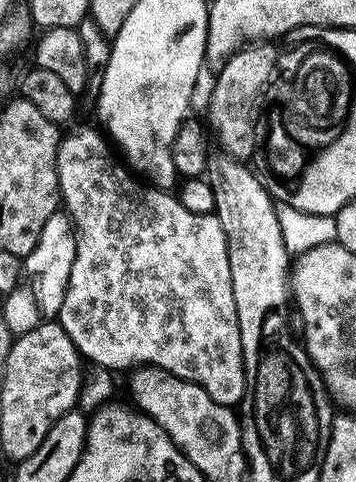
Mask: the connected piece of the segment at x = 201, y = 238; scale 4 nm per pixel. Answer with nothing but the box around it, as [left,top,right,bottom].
[56,131,246,408]

